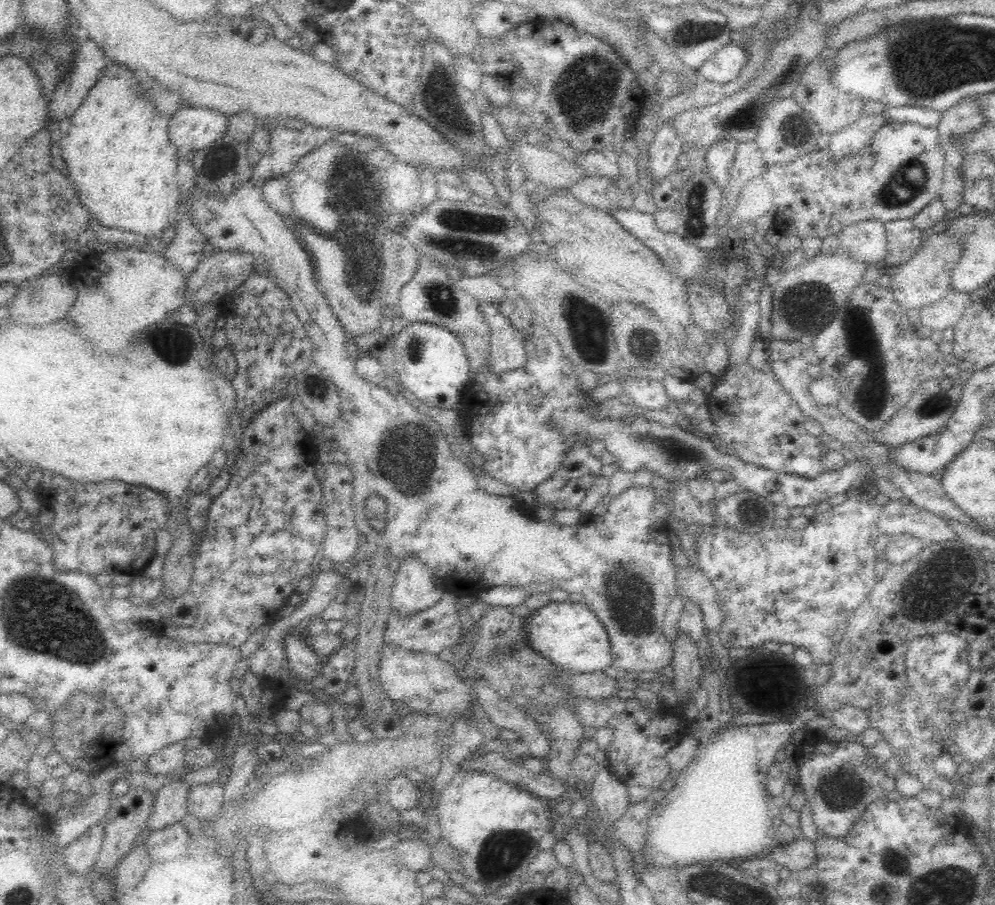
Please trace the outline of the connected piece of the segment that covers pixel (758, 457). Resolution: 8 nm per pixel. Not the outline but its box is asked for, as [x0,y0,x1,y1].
[707,362,827,478]

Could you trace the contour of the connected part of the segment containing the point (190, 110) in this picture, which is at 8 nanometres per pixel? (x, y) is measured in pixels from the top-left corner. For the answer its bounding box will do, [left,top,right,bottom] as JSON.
[168,104,228,153]

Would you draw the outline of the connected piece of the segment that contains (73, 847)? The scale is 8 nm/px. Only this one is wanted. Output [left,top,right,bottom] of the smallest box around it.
[62,821,105,878]

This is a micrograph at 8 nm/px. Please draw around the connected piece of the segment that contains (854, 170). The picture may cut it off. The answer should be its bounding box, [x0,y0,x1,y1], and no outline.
[760,121,945,249]

